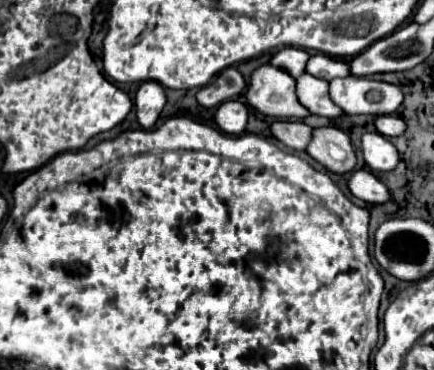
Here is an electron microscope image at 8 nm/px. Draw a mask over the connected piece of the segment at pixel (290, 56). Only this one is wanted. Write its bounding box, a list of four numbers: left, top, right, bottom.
[271,48,311,78]

